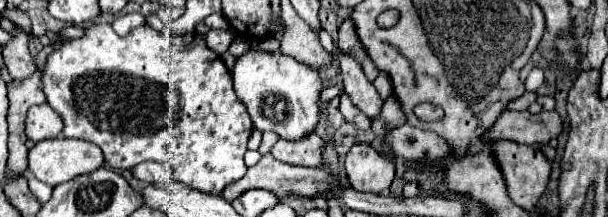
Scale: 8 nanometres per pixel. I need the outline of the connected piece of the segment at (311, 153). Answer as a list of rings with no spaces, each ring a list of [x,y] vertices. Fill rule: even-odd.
[[[309,132],[307,136],[303,136],[303,140],[283,140],[279,138],[275,142],[275,146],[271,148],[271,154],[287,164],[295,164],[295,166],[313,166],[313,168],[321,168],[321,150],[323,150],[323,140],[315,134]]]

